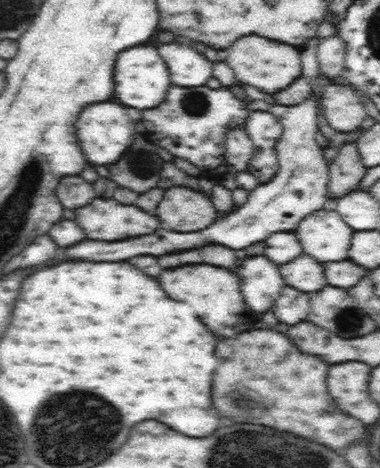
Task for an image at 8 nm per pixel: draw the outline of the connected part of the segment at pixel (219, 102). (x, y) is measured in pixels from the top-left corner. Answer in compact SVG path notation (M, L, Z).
M174 85L164 103L154 111L143 110L142 120L150 142L170 151L174 158L186 159L196 167L220 167L225 161L224 137L234 127L244 128L246 113L250 113L248 101L238 99L228 87L210 89L202 85L202 89L178 89Z

